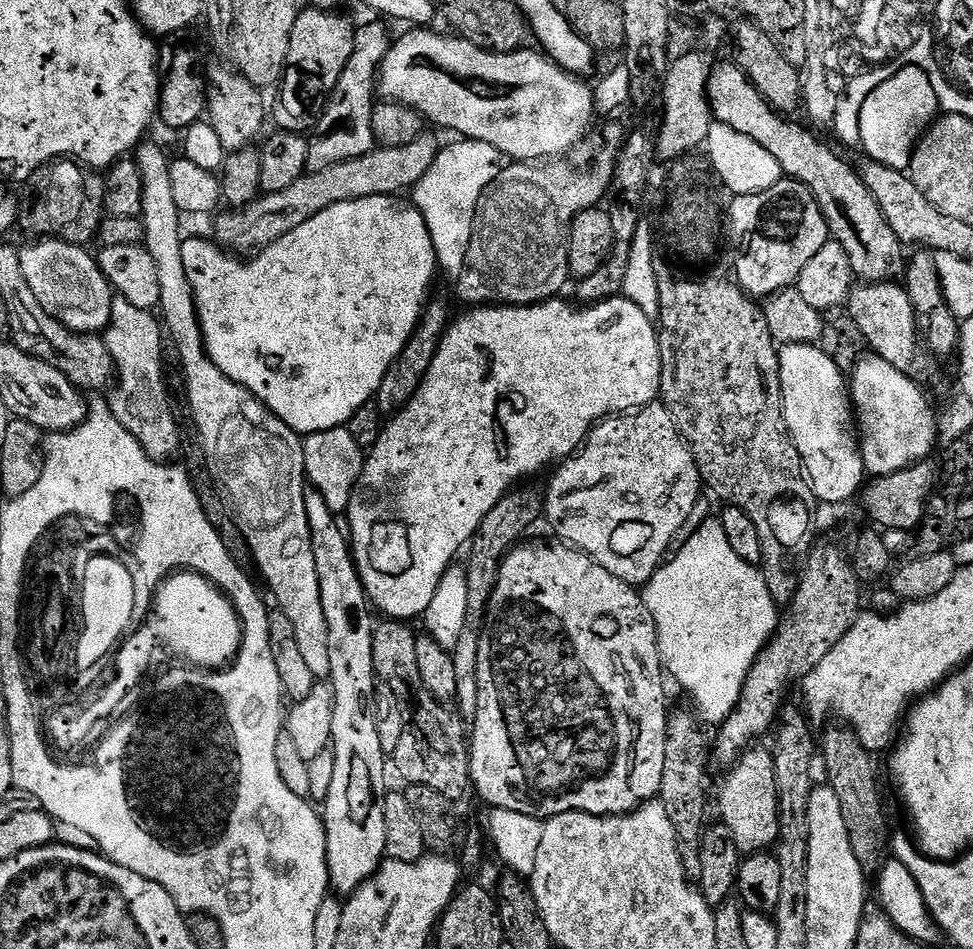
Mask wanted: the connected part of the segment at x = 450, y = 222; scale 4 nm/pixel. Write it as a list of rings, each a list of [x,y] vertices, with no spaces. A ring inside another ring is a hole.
[[[462,138],[448,148],[443,147],[435,158],[432,166],[422,176],[412,189],[412,203],[419,210],[430,230],[431,241],[434,242],[436,261],[441,273],[445,274],[450,284],[459,283],[462,270],[465,266],[466,250],[470,246],[470,238],[473,236],[473,218],[477,210],[477,202],[483,194],[486,186],[499,174],[504,166],[504,158],[496,147],[486,142],[478,142]]]

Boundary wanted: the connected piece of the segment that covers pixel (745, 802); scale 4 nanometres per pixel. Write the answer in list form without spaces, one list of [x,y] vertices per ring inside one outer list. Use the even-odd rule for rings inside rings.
[[[753,746],[741,752],[739,760],[727,769],[724,781],[720,784],[720,816],[719,819],[730,830],[734,842],[741,854],[768,852],[778,838],[778,790],[774,778],[774,755],[761,746]]]

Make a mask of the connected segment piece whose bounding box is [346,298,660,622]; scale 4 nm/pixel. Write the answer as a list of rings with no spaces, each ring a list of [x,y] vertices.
[[[553,298],[551,300],[544,301],[543,304],[501,304],[499,306],[476,306],[468,313],[465,314],[461,320],[453,319],[447,332],[444,333],[442,342],[440,343],[440,349],[434,354],[434,362],[430,362],[430,370],[426,370],[426,378],[422,382],[422,386],[418,386],[418,394],[414,394],[414,398],[410,398],[410,402],[405,406],[402,411],[395,413],[385,423],[384,429],[380,431],[380,437],[376,445],[367,453],[364,469],[362,474],[358,478],[356,483],[356,489],[354,494],[350,498],[350,506],[346,513],[346,528],[350,533],[350,543],[352,545],[352,554],[356,558],[356,569],[358,574],[362,578],[362,586],[366,590],[371,607],[375,609],[377,613],[385,612],[387,619],[392,622],[412,622],[412,619],[423,617],[424,611],[430,606],[431,600],[434,599],[434,590],[438,590],[438,582],[442,582],[442,578],[446,574],[446,570],[453,567],[454,561],[452,560],[456,556],[456,551],[460,547],[467,545],[475,536],[476,531],[480,528],[482,518],[486,518],[486,514],[490,514],[490,510],[494,510],[494,506],[498,506],[498,502],[510,491],[513,491],[514,485],[517,482],[524,482],[527,476],[532,476],[535,472],[543,470],[547,464],[555,465],[557,462],[563,461],[565,458],[573,455],[576,449],[584,443],[589,432],[601,423],[605,418],[615,418],[621,414],[631,413],[633,410],[639,410],[645,408],[647,404],[653,403],[659,397],[660,394],[660,338],[658,335],[657,325],[653,320],[648,318],[646,314],[642,312],[634,304],[634,302],[625,299],[617,298],[615,300],[602,300],[598,304],[591,306],[573,306],[567,299]]]

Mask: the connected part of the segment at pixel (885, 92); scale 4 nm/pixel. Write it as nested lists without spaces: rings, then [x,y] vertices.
[[[910,66],[910,68],[899,68],[897,67],[893,71],[892,75],[887,79],[886,82],[878,85],[876,89],[866,98],[865,104],[861,110],[861,145],[863,150],[868,151],[866,154],[868,160],[877,160],[879,164],[885,164],[891,168],[899,168],[901,170],[907,169],[908,163],[912,161],[912,151],[916,148],[917,144],[920,143],[921,136],[932,127],[932,121],[937,119],[938,113],[941,111],[939,98],[936,97],[935,86],[933,82],[925,82],[924,76],[920,76],[918,68],[916,66]]]

